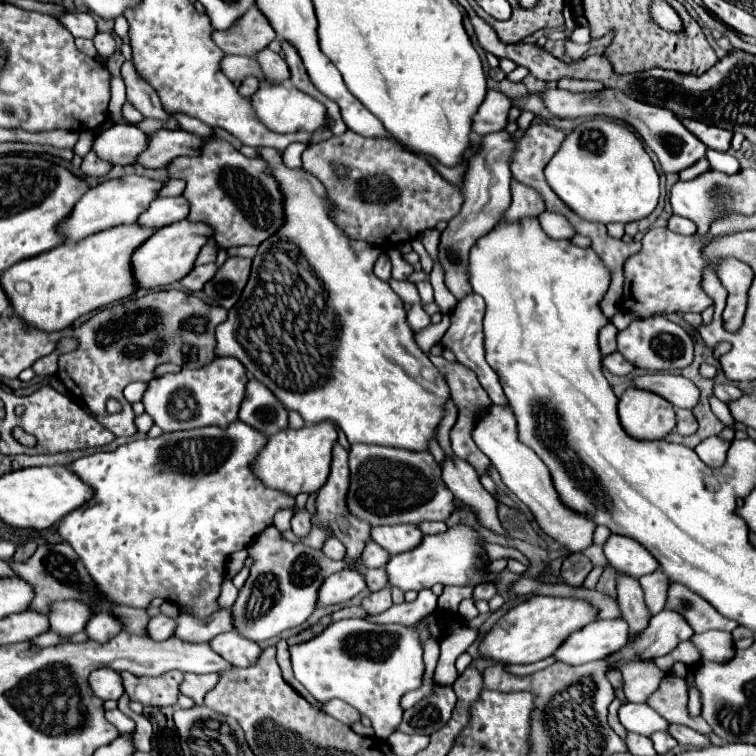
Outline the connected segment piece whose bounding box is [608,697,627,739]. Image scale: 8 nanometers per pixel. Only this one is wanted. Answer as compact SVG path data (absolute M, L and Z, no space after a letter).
M615 697L611 705L608 707L608 723L620 738L625 739L627 730L622 726L622 724L620 724L618 720L618 710L620 706L621 701L617 697Z

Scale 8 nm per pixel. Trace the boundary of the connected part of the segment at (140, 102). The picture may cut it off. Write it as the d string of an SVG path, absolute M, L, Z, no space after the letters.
M130 60L122 64L122 80L126 84L126 96L128 100L146 116L146 118L160 118L166 120L168 114L164 114L164 108L160 104L158 94L154 92L152 86L148 86L140 76L136 74L136 68Z

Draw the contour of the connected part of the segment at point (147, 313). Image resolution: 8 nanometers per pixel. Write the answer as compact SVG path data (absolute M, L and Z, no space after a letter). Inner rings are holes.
M160 290L142 298L128 300L104 310L98 310L82 326L68 328L66 336L80 340L78 350L58 358L58 378L80 398L92 416L114 436L134 436L134 410L122 390L136 380L148 382L156 378L154 370L160 364L178 364L180 368L200 368L214 358L214 330L224 322L226 310L210 306L186 290ZM116 398L122 404L120 414L106 414L106 400Z

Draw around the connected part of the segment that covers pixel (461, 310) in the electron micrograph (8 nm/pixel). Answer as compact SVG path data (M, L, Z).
M470 294L470 296L466 296L464 300L460 300L460 302L456 304L456 308L452 310L452 314L450 314L452 324L450 324L448 332L446 332L444 338L442 338L442 346L444 346L444 348L448 346L448 348L456 354L458 362L462 362L464 366L468 366L470 370L474 370L474 372L478 374L478 380L480 380L482 388L488 392L488 396L490 396L490 400L492 400L494 404L508 404L508 400L506 400L506 396L504 396L504 392L502 392L498 374L488 366L488 362L486 362L486 358L484 358L484 334L482 334L484 312L486 312L484 300L482 300L478 294Z

